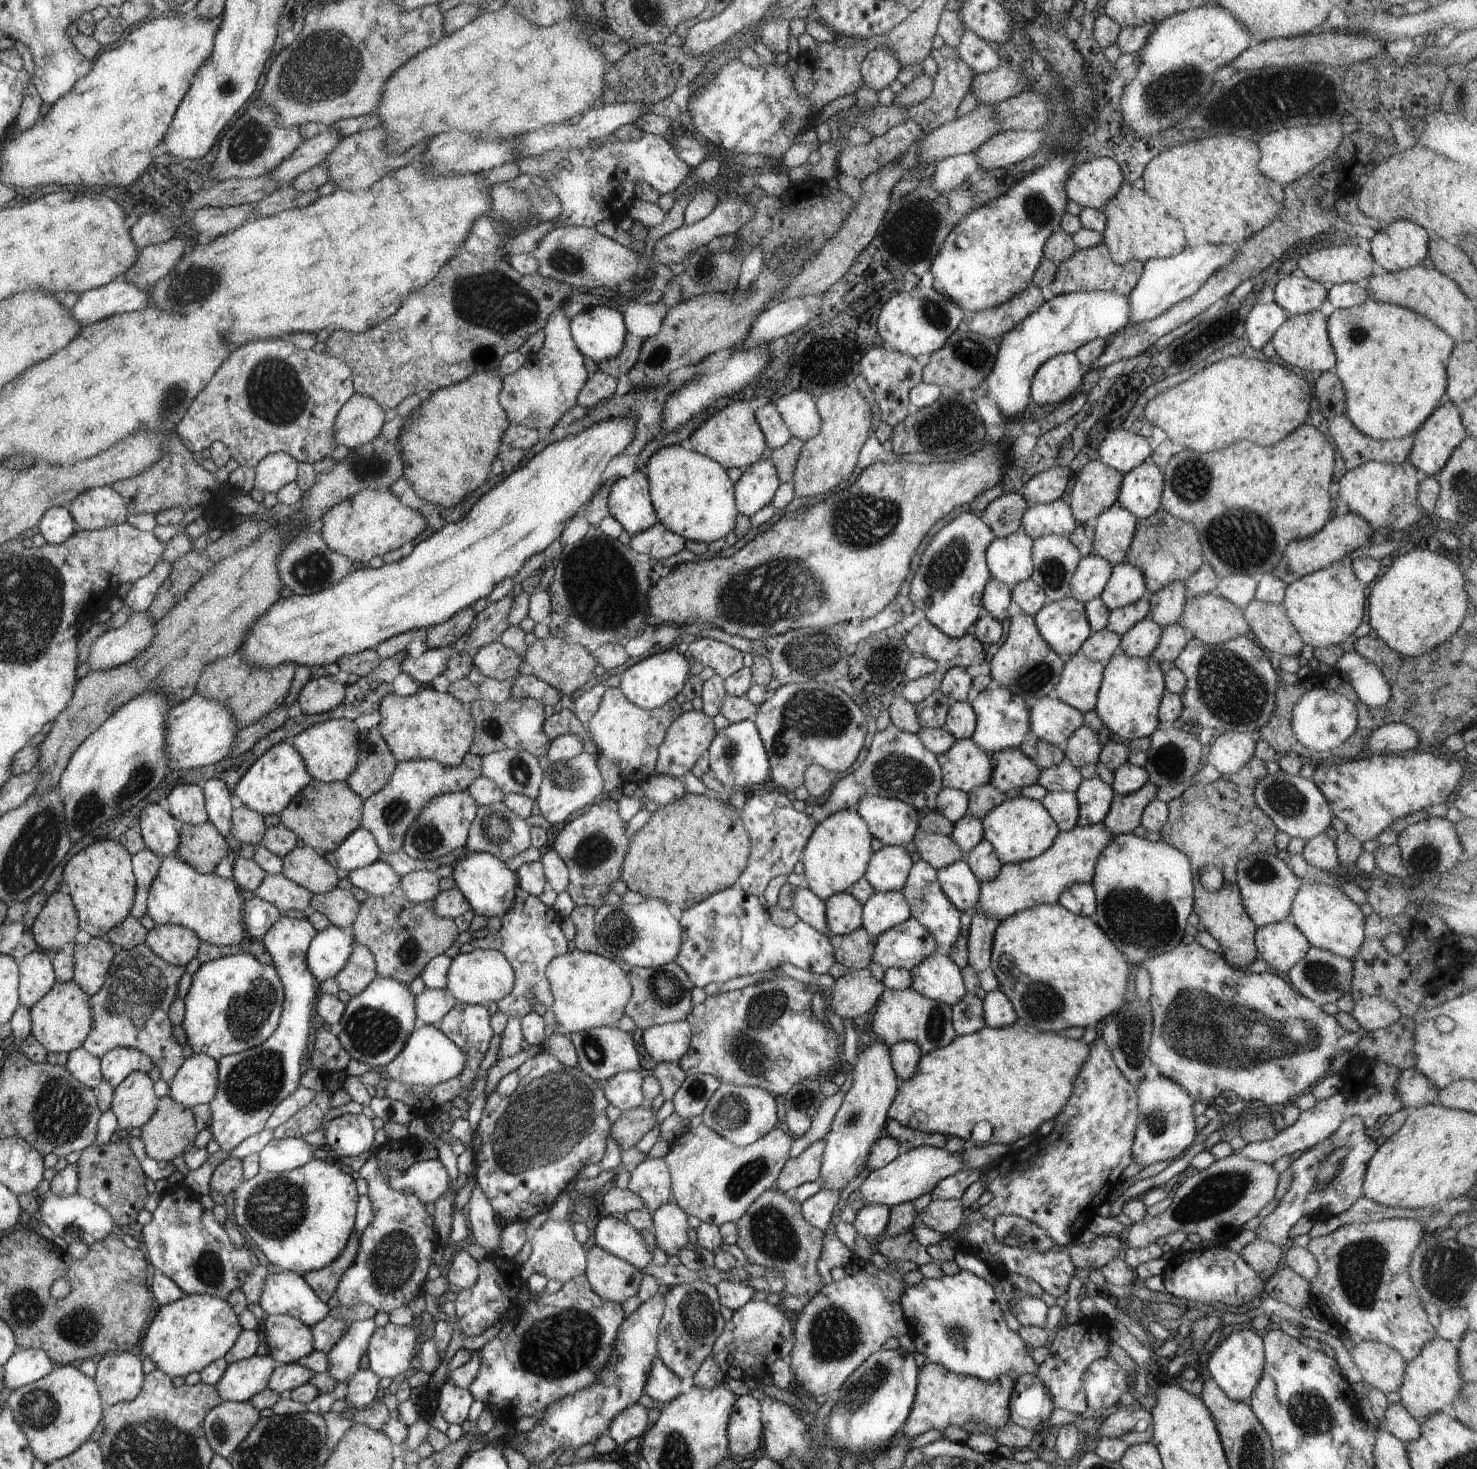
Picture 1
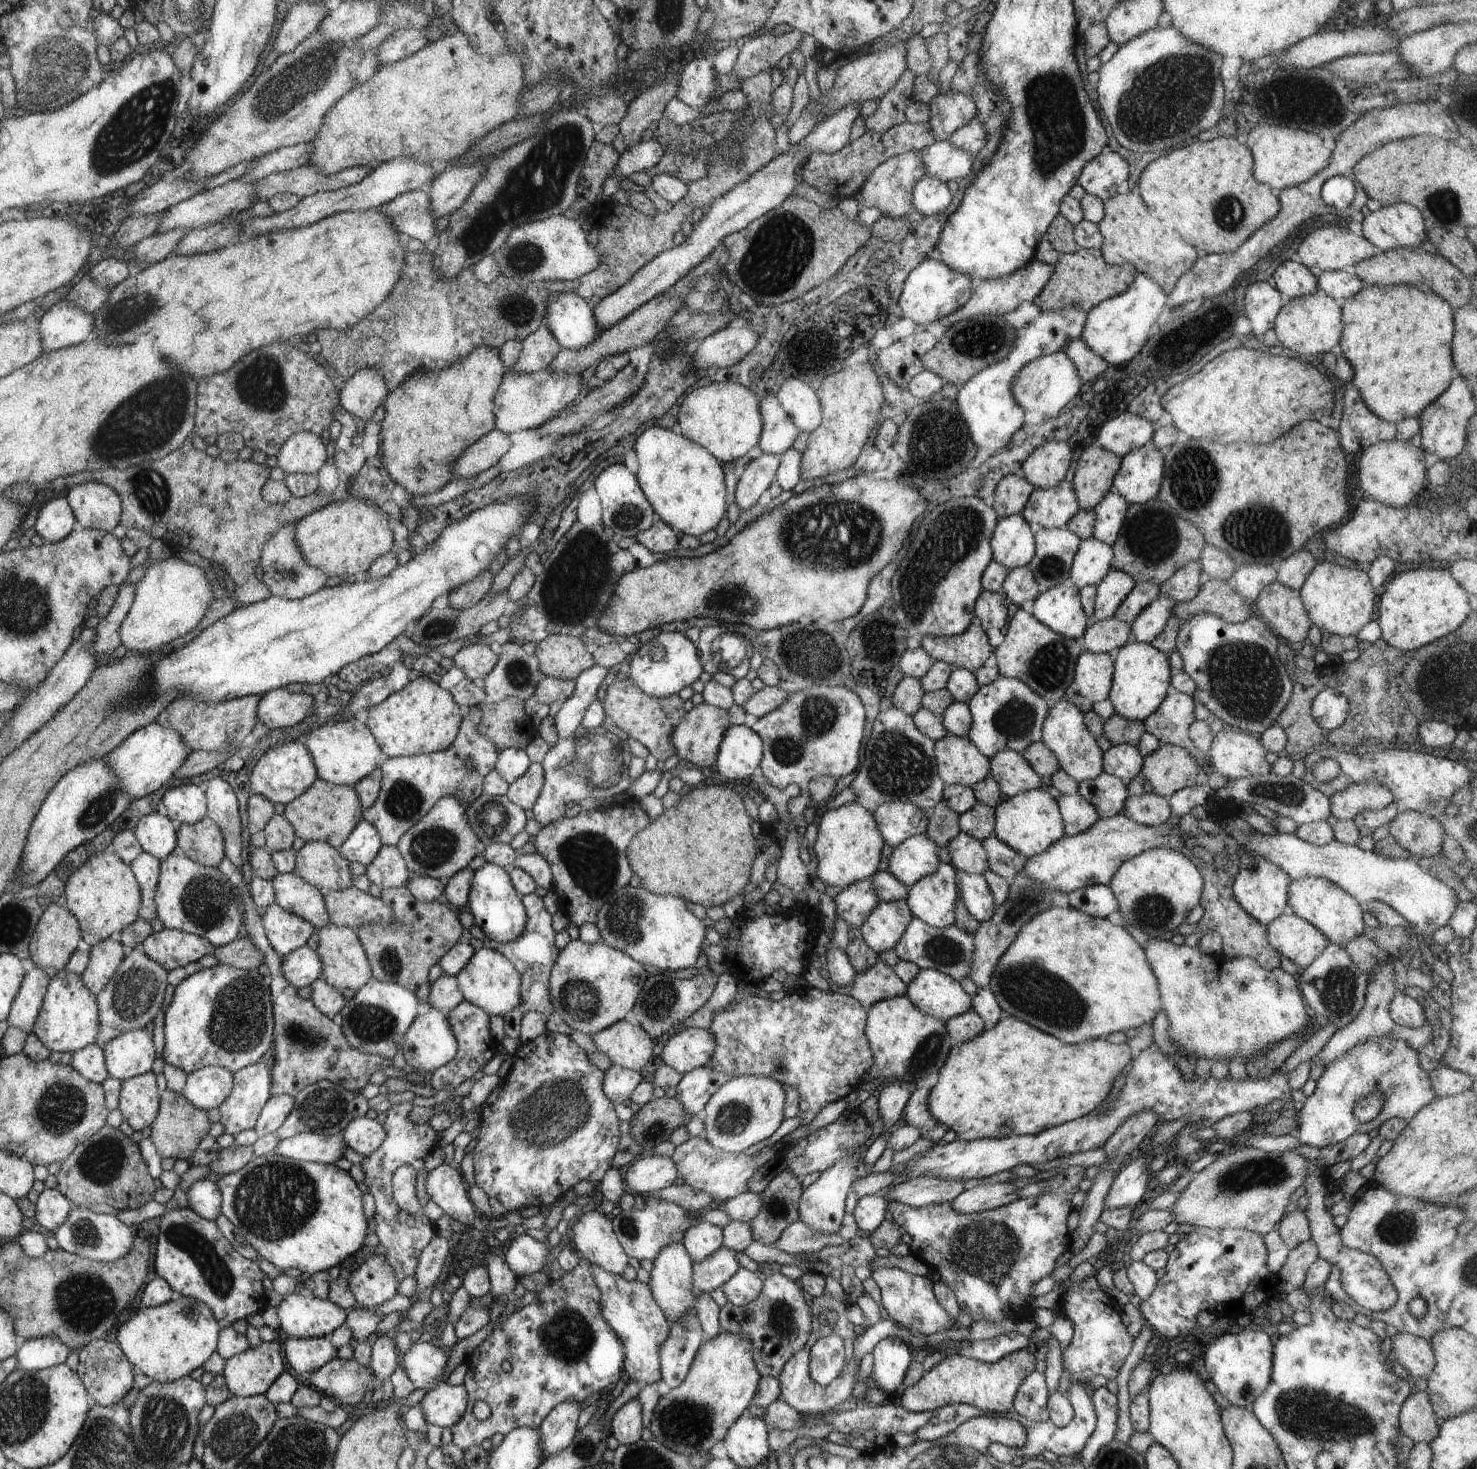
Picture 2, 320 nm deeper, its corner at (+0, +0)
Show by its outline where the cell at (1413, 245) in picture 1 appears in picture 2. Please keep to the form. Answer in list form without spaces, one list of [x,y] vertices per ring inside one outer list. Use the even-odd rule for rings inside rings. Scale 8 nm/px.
[[[1398,202],[1382,206],[1377,211],[1370,211],[1370,214],[1364,217],[1362,224],[1363,235],[1382,251],[1420,247],[1420,244],[1427,239],[1428,226],[1424,215],[1413,204]]]

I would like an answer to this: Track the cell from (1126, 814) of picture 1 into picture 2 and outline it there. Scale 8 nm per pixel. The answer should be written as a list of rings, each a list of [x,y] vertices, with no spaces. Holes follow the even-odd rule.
[[[1170,743],[1161,745],[1150,754],[1143,757],[1142,770],[1127,784],[1132,795],[1140,796],[1143,794],[1157,794],[1166,797],[1167,800],[1179,790],[1186,787],[1196,786],[1196,778],[1201,766],[1195,756],[1186,748]]]

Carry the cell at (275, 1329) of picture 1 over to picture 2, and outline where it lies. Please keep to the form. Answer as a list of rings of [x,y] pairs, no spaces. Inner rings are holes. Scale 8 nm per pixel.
[[[287,1336],[282,1341],[285,1342],[285,1357],[290,1368],[303,1377],[322,1368],[324,1363],[338,1358],[337,1348],[327,1337],[295,1339]]]

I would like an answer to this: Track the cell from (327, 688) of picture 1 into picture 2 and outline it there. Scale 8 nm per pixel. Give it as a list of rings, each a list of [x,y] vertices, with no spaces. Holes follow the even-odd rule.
[[[280,687],[261,695],[257,718],[266,728],[291,727],[306,718],[312,704],[312,696],[304,692],[292,694],[286,687]]]

